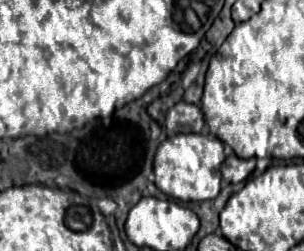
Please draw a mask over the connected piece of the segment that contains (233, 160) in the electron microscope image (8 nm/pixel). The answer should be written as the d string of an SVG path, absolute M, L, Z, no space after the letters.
M229 155L221 165L221 175L225 183L241 183L255 169L255 159L241 159L237 155Z

